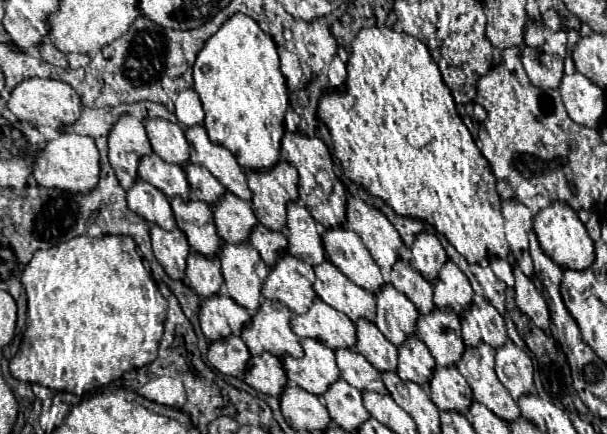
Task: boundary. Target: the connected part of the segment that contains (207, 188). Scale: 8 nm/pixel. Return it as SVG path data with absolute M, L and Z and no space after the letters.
M189 163L189 165L185 165L185 173L187 173L189 191L191 191L193 199L203 201L203 203L213 203L213 201L221 199L221 195L225 195L219 181L205 167Z

